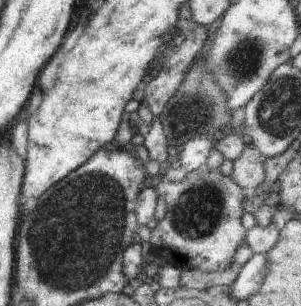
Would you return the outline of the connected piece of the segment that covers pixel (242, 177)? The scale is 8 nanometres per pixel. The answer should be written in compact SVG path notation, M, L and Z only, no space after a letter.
M248 145L242 155L234 160L231 178L247 193L256 190L264 182L264 161L265 159L259 154L259 151Z

